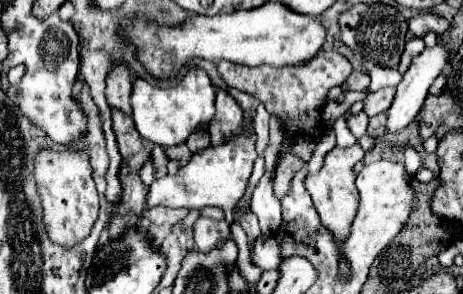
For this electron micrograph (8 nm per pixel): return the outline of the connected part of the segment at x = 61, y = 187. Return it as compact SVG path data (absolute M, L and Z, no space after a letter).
M41 150L41 154L35 160L35 178L39 184L43 220L49 238L67 248L87 238L99 214L99 196L95 190L95 182L91 178L91 166L87 156Z

